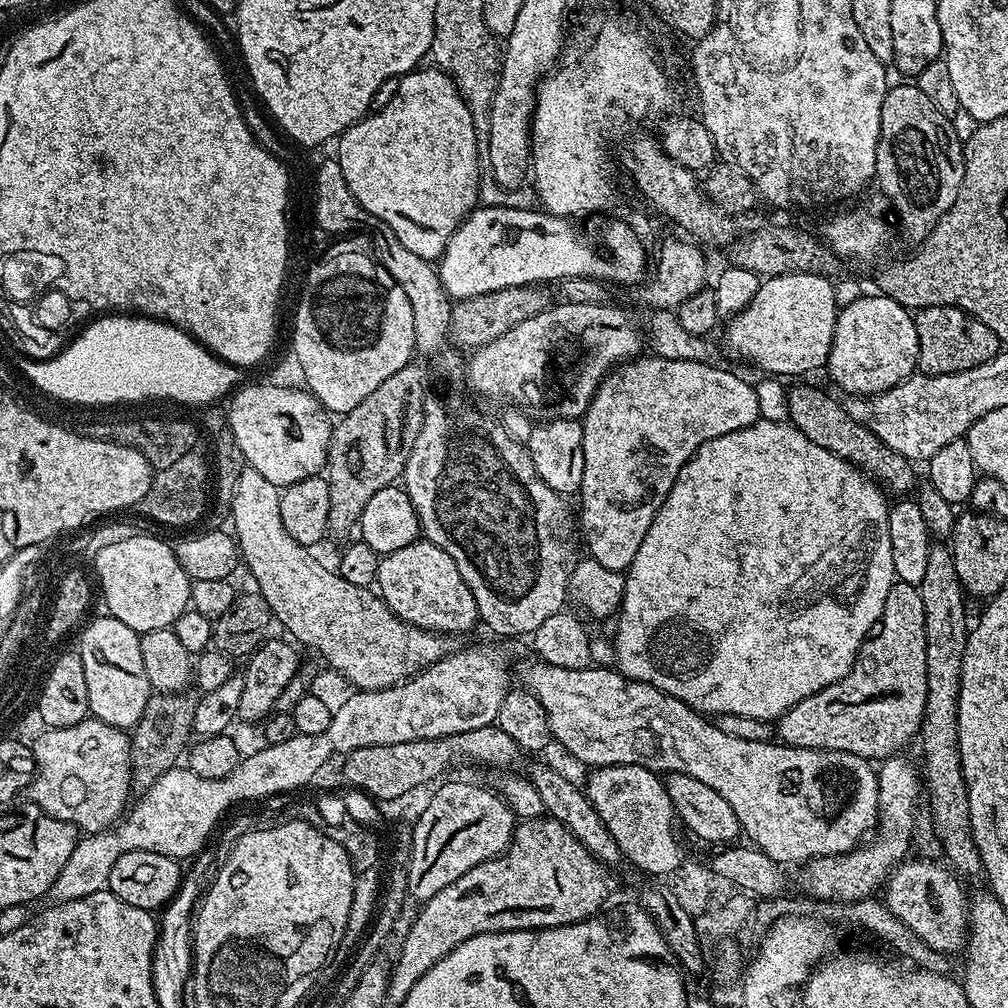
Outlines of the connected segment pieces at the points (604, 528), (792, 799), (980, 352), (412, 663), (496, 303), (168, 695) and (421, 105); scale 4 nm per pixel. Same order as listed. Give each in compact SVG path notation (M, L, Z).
M641 354L615 368L604 377L592 399L592 405L582 417L584 437L582 450L584 451L584 469L578 499L581 512L578 512L578 528L582 533L582 540L588 543L587 555L610 570L623 573L634 562L634 554L638 554L638 546L642 546L642 538L646 538L646 530L650 530L650 522L658 514L662 502L666 502L666 494L670 494L670 486L678 478L682 466L696 453L698 446L710 442L710 438L722 438L722 434L730 434L734 430L742 430L746 426L756 423L760 419L758 410L758 394L751 383L747 384L740 376L727 372L724 368L715 368L715 363L703 360L671 360L655 354Z
M535 662L524 672L523 687L533 692L542 702L542 710L546 710L546 718L550 722L553 741L561 744L570 755L582 763L588 764L592 768L605 768L615 764L637 764L643 768L651 768L657 774L667 774L670 772L685 772L690 774L690 778L698 778L698 782L706 782L710 790L718 790L726 802L738 814L740 831L745 837L749 836L751 843L760 849L762 854L766 854L775 864L789 866L803 866L808 861L819 856L837 856L843 852L848 852L855 848L875 829L878 823L880 807L878 806L878 782L876 781L878 772L869 761L862 759L858 754L850 754L846 750L826 750L825 748L791 748L783 742L773 742L772 740L747 740L746 738L734 738L734 734L722 734L718 726L709 717L694 711L686 702L666 694L649 684L643 684L637 680L628 680L619 670L612 666L593 666L582 670L562 670L562 666L550 666L543 662Z
M930 306L915 313L918 330L918 368L929 376L941 376L962 370L974 370L982 362L990 362L1002 350L999 338L978 318L960 308Z
M245 466L238 478L237 489L234 490L230 522L236 527L234 539L239 547L243 567L248 567L249 574L256 579L255 587L260 596L266 598L275 623L281 624L297 645L305 644L306 647L313 648L322 659L328 660L329 666L338 675L345 676L353 684L353 689L365 691L394 687L457 650L458 644L453 637L407 624L388 609L388 605L372 588L353 586L340 576L339 571L332 569L331 572L330 569L323 568L316 561L316 556L312 553L315 551L311 547L294 542L294 538L286 534L286 526L282 526L280 513L280 494L281 489L266 482L266 478L258 474L258 470Z
M523 284L455 301L452 304L451 339L454 338L458 343L465 344L468 350L475 350L494 342L494 338L502 338L502 334L506 334L506 330L514 330L518 322L526 318L534 318L547 310L550 299L548 300L544 290L543 287L534 284Z
M177 691L161 692L149 696L142 718L130 732L133 789L145 790L154 786L154 782L158 782L162 774L177 767L179 760L176 759L180 755L180 759L185 755L194 736L192 723L196 709L196 700L186 695L183 691Z
M435 66L417 67L399 77L396 93L385 102L384 108L352 124L338 138L338 159L346 186L367 212L374 214L390 230L406 250L423 260L439 261L450 238L466 217L477 207L480 195L482 152L478 150L474 122L467 103L460 95L456 82Z

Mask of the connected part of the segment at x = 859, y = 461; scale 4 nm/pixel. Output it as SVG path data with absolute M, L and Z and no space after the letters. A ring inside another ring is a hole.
M788 388L788 419L810 442L815 442L826 450L838 454L838 458L848 460L855 468L863 470L873 480L879 482L889 493L908 494L916 480L913 461L902 454L890 450L886 442L879 440L871 430L854 422L845 410L843 403L824 392L812 388ZM892 491L892 492L891 492Z

